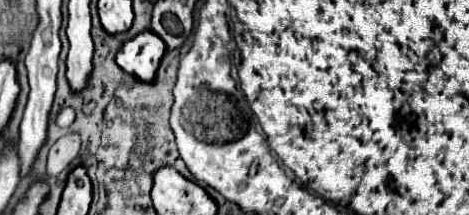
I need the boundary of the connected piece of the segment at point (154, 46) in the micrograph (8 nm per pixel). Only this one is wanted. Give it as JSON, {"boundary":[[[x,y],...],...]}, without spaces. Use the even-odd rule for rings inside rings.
{"boundary":[[[143,31],[123,43],[117,53],[117,65],[141,81],[153,81],[165,49],[165,43],[153,31]]]}

